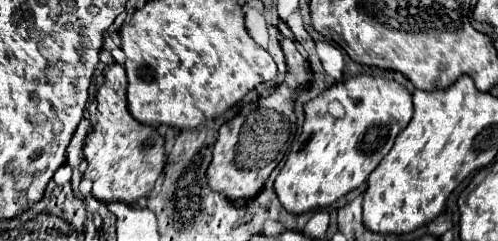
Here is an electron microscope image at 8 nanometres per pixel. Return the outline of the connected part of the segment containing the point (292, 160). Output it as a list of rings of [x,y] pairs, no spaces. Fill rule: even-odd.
[[[360,73],[334,83],[304,105],[300,149],[288,155],[286,165],[274,181],[280,203],[290,213],[306,213],[316,207],[332,205],[342,195],[360,187],[372,169],[388,155],[396,135],[406,129],[410,119],[412,95],[394,79]],[[334,99],[346,109],[342,119],[334,119],[328,113],[328,103]]]

